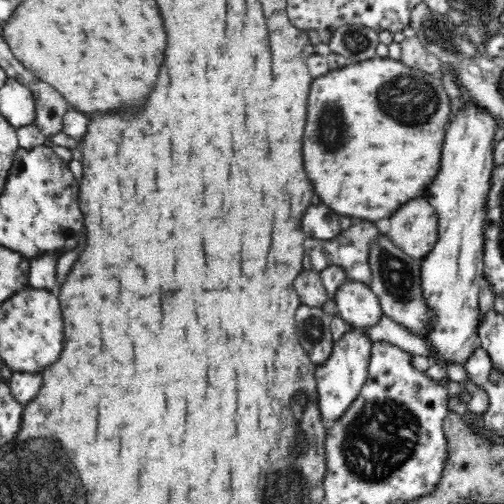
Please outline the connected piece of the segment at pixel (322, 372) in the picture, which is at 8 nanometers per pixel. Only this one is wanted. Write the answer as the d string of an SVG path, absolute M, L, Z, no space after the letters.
M350 327L348 332L335 341L329 359L315 370L317 382L318 406L321 418L338 420L361 392L368 378L369 360L373 340L365 333L367 327Z

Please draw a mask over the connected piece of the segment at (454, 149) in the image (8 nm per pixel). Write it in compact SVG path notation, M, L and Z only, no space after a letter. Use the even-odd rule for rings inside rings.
M468 98L462 110L456 114L454 122L448 124L444 136L444 148L440 156L440 170L434 182L428 188L428 196L424 198L430 202L438 217L438 238L431 252L422 259L420 265L420 285L424 305L434 318L426 322L426 328L420 332L420 337L428 343L430 353L440 359L444 368L450 363L458 363L465 368L465 364L473 352L478 348L479 326L481 312L479 292L485 278L483 264L484 250L484 222L486 214L486 200L490 190L490 174L494 168L492 159L492 138L496 132L496 120L492 118L486 108L478 106L474 100Z

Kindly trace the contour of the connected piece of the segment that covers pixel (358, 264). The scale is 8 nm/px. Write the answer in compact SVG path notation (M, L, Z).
M354 220L353 224L347 229L330 240L320 240L312 237L305 237L304 248L305 254L310 257L314 270L320 272L330 265L341 266L347 274L348 279L357 280L364 284L370 284L369 269L369 251L368 244L372 238L378 236L378 229L374 228L372 222L362 222Z

